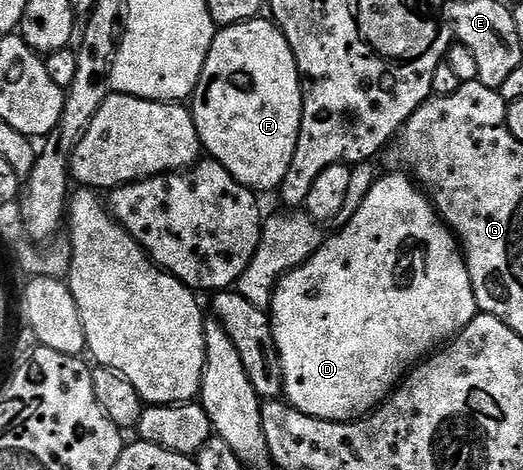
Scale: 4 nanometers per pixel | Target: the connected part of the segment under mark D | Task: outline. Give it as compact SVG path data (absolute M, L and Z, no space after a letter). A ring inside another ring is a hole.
M408 173L385 174L365 194L365 199L357 206L353 215L348 215L349 223L338 234L330 233L325 242L299 268L281 277L277 290L273 293L271 317L275 342L279 348L279 360L283 364L285 377L284 401L299 412L312 418L328 422L356 422L357 419L373 413L400 383L401 379L418 365L426 356L434 353L442 344L461 333L461 329L476 318L479 311L475 292L471 288L471 276L465 263L465 255L457 241L456 234L441 221L433 203L423 193L420 186Z

